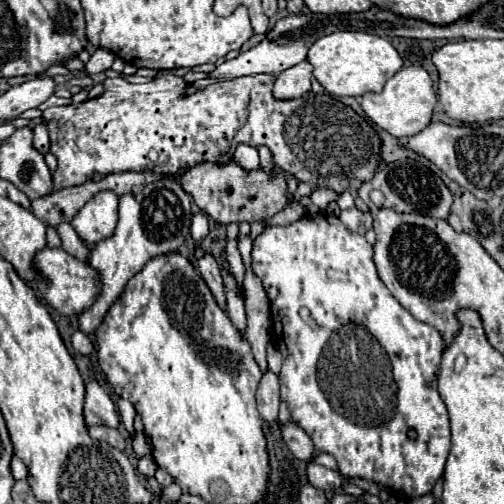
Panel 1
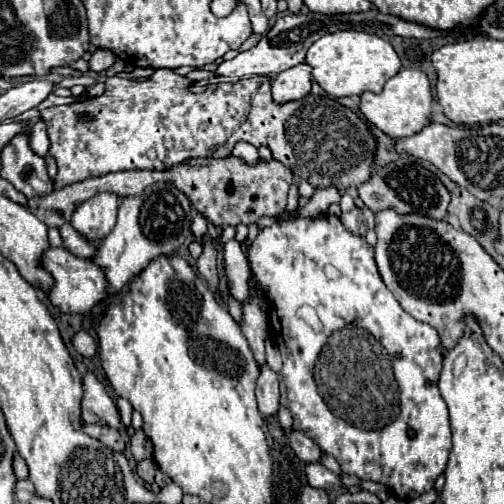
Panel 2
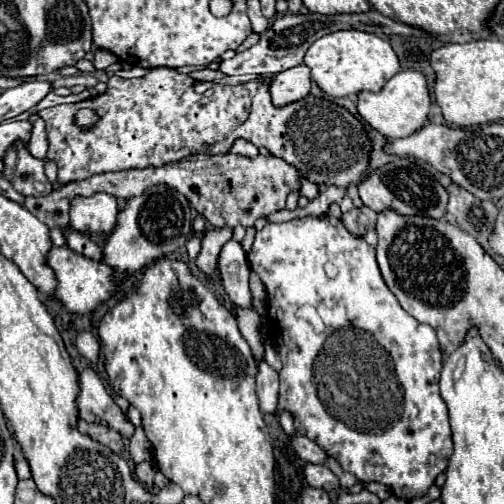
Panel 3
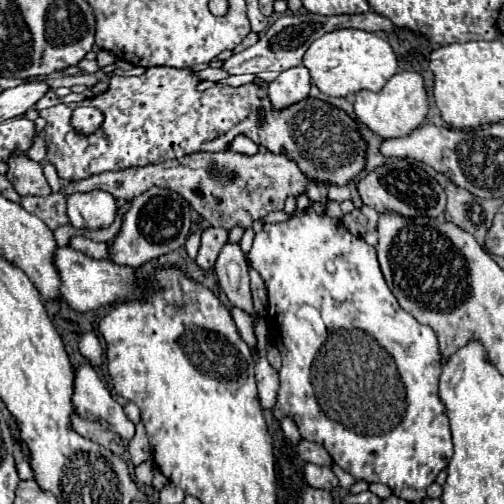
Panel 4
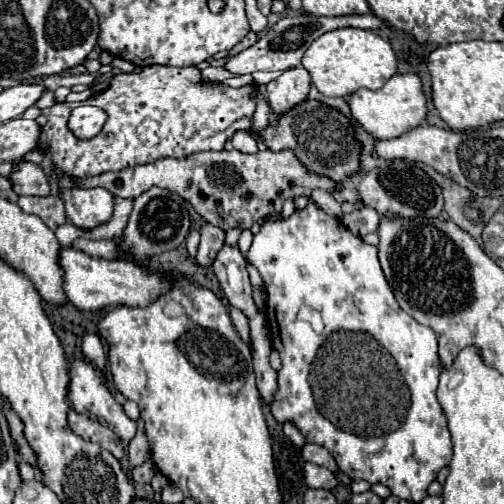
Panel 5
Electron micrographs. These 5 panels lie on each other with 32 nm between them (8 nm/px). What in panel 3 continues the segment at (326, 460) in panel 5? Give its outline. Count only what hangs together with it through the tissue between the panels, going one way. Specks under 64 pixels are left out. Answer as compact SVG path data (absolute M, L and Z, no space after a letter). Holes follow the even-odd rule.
M298 434L298 436L292 440L292 446L294 446L296 454L298 454L304 462L326 464L326 460L328 460L328 454L326 454L318 444L314 444L312 440L304 438L302 434Z

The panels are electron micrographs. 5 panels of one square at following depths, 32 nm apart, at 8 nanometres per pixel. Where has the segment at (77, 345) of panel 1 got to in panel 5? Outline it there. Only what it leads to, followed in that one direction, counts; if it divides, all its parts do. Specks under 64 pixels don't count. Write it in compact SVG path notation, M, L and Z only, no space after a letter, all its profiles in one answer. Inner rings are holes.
M86 334L84 336L82 352L96 368L100 368L100 370L106 369L107 356L104 354L104 346L102 346L98 334Z

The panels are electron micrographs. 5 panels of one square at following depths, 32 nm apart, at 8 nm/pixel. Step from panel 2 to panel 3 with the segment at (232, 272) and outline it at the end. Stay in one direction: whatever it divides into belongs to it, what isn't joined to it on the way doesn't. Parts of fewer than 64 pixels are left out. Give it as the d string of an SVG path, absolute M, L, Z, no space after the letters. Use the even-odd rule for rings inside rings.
M230 240L228 244L224 244L218 258L218 272L230 302L238 308L252 308L252 298L248 288L250 268L240 242Z

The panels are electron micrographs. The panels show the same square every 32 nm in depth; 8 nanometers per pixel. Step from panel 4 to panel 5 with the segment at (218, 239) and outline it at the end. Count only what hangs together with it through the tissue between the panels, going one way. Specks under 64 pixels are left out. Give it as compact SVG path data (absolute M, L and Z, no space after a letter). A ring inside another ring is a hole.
M202 224L200 246L198 246L198 254L196 254L198 264L210 266L222 246L224 246L224 230L216 228L212 224Z

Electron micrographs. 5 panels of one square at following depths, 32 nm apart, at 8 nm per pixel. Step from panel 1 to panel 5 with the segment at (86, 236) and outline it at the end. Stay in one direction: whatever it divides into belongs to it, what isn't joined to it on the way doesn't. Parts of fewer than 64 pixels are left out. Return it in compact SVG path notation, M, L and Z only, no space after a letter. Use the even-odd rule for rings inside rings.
M76 180L72 186L62 186L66 216L78 228L96 228L110 220L114 210L114 198L106 188L82 188Z

